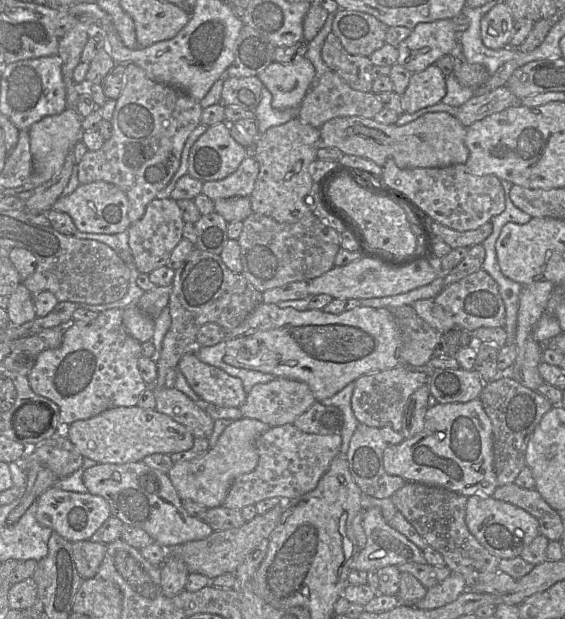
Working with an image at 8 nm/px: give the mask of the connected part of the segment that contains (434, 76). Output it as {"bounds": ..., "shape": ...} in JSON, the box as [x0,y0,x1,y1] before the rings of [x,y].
{"bounds":[401,65,447,113],"shape":[[[435,65],[419,73],[412,73],[409,85],[401,95],[401,104],[405,113],[416,111],[442,102],[447,92],[446,77]]]}

